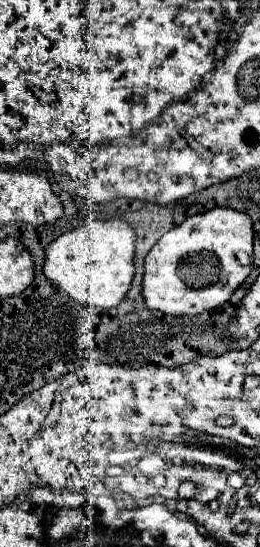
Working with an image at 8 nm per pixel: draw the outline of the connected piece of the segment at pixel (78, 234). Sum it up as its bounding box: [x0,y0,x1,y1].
[43,217,135,309]

